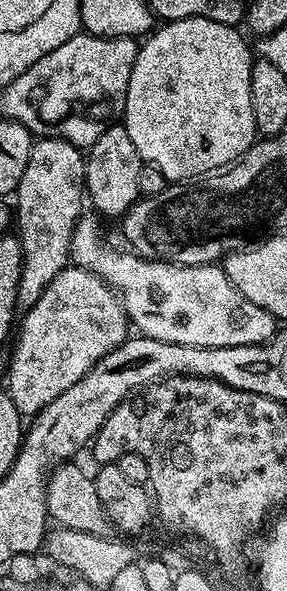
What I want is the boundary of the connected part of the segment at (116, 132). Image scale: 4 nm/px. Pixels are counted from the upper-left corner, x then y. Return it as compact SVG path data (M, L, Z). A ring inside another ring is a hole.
M113 125L110 129L106 129L106 133L102 133L102 137L98 137L98 141L94 141L94 145L87 148L86 151L84 185L87 202L91 206L93 203L97 207L95 210L101 216L116 215L116 217L123 217L136 204L137 199L141 198L138 193L138 169L141 166L142 160L138 149L134 149L134 141L130 141L130 133L126 133L126 129L122 125Z

